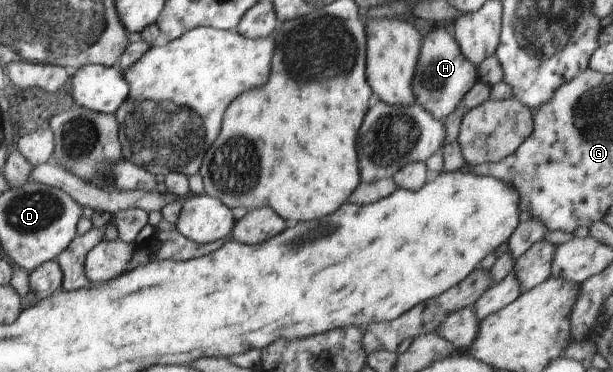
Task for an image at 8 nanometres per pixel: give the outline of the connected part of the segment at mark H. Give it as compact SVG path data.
M444 28L428 32L422 38L416 72L412 78L412 92L416 105L428 110L436 120L444 120L454 112L466 92L479 80L477 66L462 54L458 42Z

